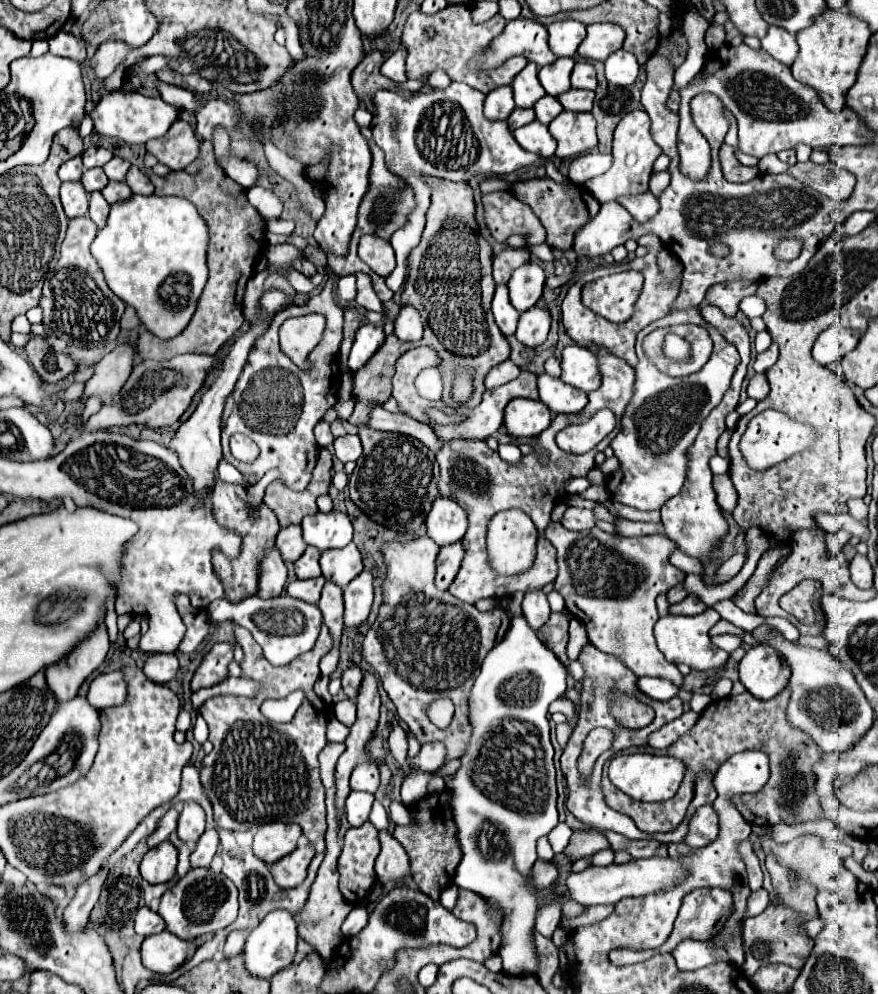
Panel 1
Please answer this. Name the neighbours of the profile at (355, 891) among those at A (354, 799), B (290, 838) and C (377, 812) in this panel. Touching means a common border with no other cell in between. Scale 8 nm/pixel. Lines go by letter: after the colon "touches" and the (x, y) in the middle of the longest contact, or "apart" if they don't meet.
A: touches (361, 824)
B: apart
C: touches (373, 824)

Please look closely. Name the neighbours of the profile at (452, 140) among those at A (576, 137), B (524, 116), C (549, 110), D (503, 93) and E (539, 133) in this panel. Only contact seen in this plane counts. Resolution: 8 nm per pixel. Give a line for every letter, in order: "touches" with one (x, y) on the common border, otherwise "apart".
A: apart
B: touches (508, 126)
C: apart
D: touches (484, 113)
E: touches (522, 147)

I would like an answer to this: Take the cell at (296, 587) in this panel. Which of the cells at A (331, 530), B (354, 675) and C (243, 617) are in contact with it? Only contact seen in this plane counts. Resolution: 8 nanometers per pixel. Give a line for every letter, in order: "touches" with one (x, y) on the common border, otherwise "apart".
A: apart
B: apart
C: touches (300, 599)

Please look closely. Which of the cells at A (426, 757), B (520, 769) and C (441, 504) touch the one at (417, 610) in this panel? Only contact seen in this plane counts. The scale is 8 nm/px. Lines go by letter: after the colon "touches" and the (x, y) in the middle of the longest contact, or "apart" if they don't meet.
A: touches (442, 742)
B: touches (474, 683)
C: touches (432, 539)

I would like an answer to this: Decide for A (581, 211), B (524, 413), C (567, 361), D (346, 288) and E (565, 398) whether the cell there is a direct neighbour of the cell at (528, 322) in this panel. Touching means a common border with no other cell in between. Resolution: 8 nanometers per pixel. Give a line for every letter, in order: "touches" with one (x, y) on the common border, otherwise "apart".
A: apart
B: apart
C: apart
D: apart
E: apart

